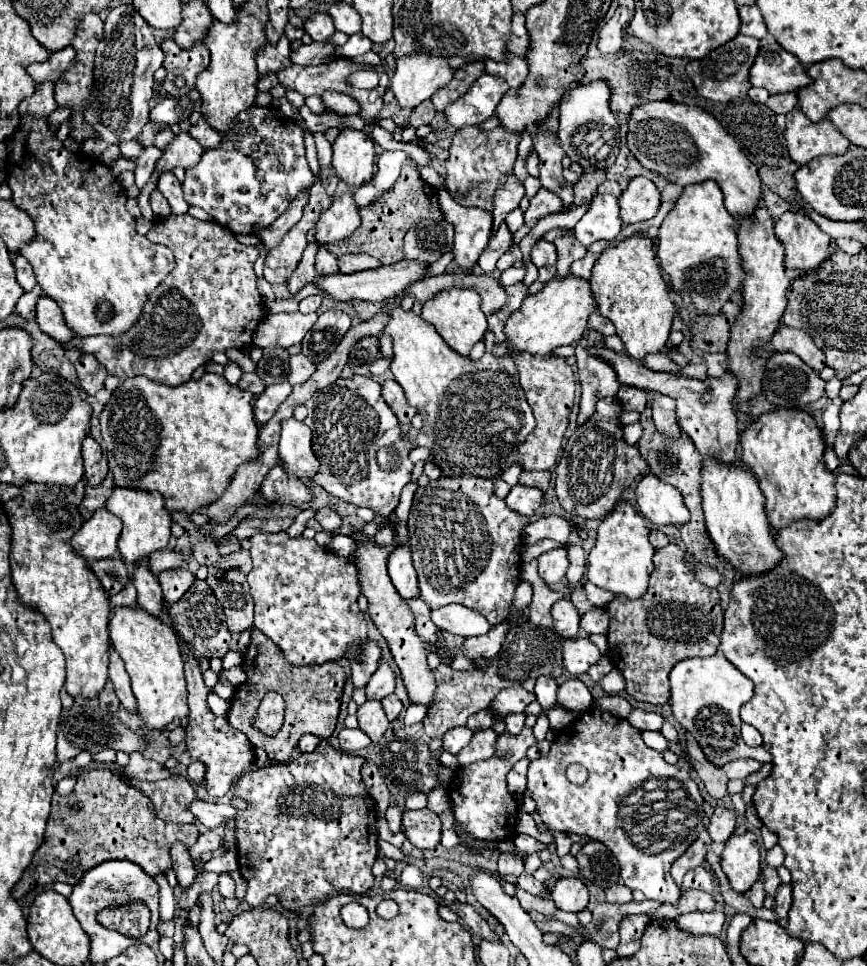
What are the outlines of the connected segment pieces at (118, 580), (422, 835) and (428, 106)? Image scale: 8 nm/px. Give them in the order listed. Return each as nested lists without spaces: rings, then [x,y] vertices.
[[[115,555],[113,559],[99,559],[91,563],[93,573],[103,583],[107,595],[117,595],[127,583],[129,583],[129,569],[121,555]]]
[[[405,811],[403,833],[417,849],[433,849],[441,841],[441,819],[429,811]]]
[[[425,101],[425,103],[421,103],[421,107],[415,107],[411,111],[411,115],[407,119],[407,125],[417,129],[419,125],[429,125],[433,121],[433,117],[435,117],[435,107],[433,107],[431,101]]]

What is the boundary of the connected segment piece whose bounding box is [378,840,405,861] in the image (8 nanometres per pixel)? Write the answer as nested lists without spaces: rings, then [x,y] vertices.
[[[378,840],[378,847],[379,847],[379,855],[393,859],[395,861],[400,861],[405,857],[405,855],[399,848],[385,841]]]

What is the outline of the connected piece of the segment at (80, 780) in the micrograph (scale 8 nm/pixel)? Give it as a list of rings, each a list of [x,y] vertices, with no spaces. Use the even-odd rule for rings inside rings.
[[[89,769],[89,771],[81,771],[77,775],[77,783],[71,791],[71,795],[61,797],[61,795],[53,795],[51,799],[51,815],[47,821],[47,833],[45,833],[45,843],[33,853],[33,861],[29,865],[29,869],[25,871],[25,875],[17,881],[17,885],[13,887],[13,899],[21,899],[29,889],[37,887],[37,885],[51,885],[51,883],[69,883],[75,885],[79,883],[81,875],[85,871],[89,871],[91,867],[103,863],[105,859],[127,859],[137,863],[141,869],[145,869],[145,873],[149,875],[157,875],[157,873],[165,873],[171,867],[171,857],[169,857],[169,847],[175,841],[183,841],[190,848],[193,846],[200,833],[195,825],[179,825],[179,823],[169,823],[159,819],[155,815],[153,803],[149,797],[145,797],[141,791],[137,791],[135,787],[131,787],[121,775],[113,773],[111,769]],[[79,801],[81,809],[77,813],[71,813],[67,809],[69,803]]]

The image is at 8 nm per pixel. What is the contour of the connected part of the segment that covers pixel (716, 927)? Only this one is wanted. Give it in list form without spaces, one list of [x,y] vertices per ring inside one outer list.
[[[719,885],[713,887],[711,891],[713,899],[717,899],[717,909],[713,909],[711,913],[691,913],[691,915],[681,915],[677,921],[677,925],[691,933],[691,935],[719,935],[725,923],[725,915],[723,915],[723,897],[719,891]]]

